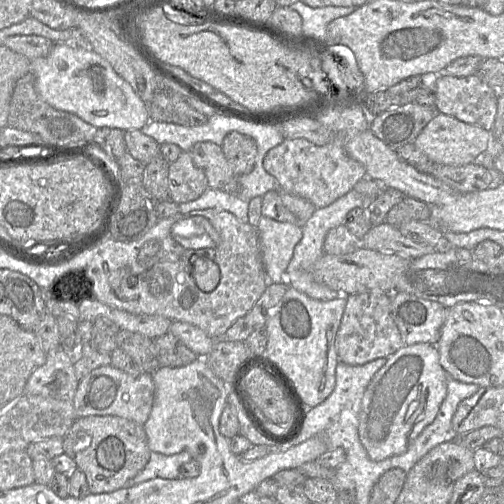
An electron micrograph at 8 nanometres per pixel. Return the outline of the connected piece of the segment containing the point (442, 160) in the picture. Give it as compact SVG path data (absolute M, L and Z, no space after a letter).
M438 112L423 128L414 143L434 163L463 166L475 162L486 151L491 136L488 130Z

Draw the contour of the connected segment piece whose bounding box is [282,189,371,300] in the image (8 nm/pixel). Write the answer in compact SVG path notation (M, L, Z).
M351 189L347 194L330 205L317 208L312 216L305 223L301 224L302 238L294 249L293 256L286 270L286 278L282 282L287 283L289 287L304 293L308 297L318 300L332 300L342 295L338 291L332 290L314 280L313 265L324 254L324 240L329 230L344 224L344 220L349 211L356 207L366 207L370 201L354 189Z

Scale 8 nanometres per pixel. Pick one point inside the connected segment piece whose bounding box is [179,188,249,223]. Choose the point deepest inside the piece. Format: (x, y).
(211, 199)

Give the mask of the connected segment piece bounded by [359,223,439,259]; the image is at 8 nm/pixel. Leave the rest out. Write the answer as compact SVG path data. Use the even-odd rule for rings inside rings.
M383 223L373 226L359 241L359 246L381 253L415 259L429 253L439 253L429 244L418 244L403 235L398 227Z

